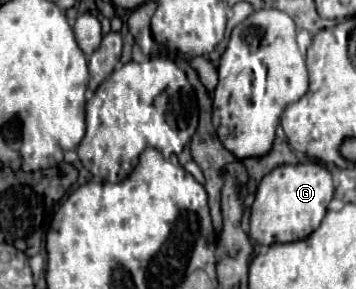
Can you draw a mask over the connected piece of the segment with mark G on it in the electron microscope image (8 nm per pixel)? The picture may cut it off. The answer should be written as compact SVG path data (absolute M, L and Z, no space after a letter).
M286 164L274 168L258 186L256 200L250 208L250 238L258 244L280 244L302 240L312 234L332 200L334 182L330 172L320 164Z

